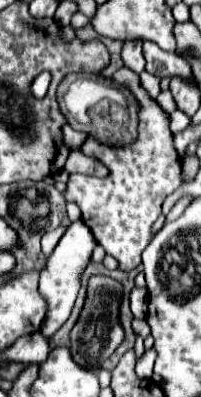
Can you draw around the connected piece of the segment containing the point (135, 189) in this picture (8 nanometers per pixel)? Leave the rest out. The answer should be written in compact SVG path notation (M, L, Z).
M126 66L116 70L112 80L120 86L126 86L140 102L140 126L138 126L138 140L130 146L130 148L106 148L100 146L94 138L88 138L82 144L82 154L92 156L96 160L100 160L102 164L106 164L106 168L110 170L108 178L94 178L94 176L84 176L84 174L70 174L68 184L66 184L66 200L72 200L80 206L82 210L82 220L84 224L92 230L96 242L106 250L106 254L114 256L118 260L118 268L120 270L134 270L140 264L140 254L142 250L148 246L152 239L151 228L156 222L156 218L160 216L160 206L164 202L164 198L168 194L172 194L184 180L182 180L182 162L180 156L174 148L174 134L170 130L170 114L164 112L160 108L160 104L150 98L150 94L146 94L146 90L140 84L140 78L136 72L130 72Z

